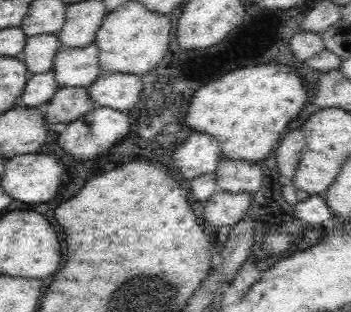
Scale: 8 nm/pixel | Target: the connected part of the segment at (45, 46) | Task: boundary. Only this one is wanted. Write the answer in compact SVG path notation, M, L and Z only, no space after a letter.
M43 33L31 36L23 49L29 74L46 72L53 69L57 53L62 49L59 33Z

